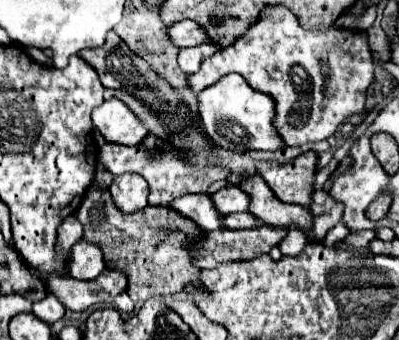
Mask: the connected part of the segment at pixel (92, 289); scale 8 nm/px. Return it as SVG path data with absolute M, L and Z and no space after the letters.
M106 269L96 281L76 281L72 277L50 277L48 289L70 311L86 311L92 305L108 303L124 293L128 279L116 269Z

